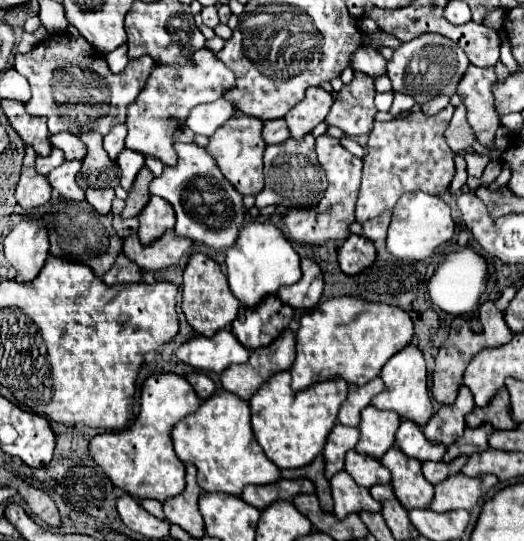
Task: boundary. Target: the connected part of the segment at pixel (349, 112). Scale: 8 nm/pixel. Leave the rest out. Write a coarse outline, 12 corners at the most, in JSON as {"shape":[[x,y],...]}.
{"shape":[[356,71],[326,123],[366,135],[376,115],[374,79]]}

